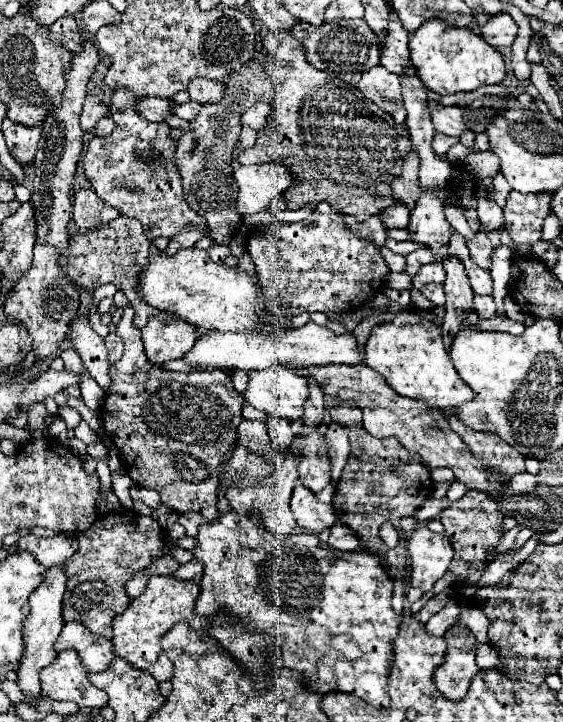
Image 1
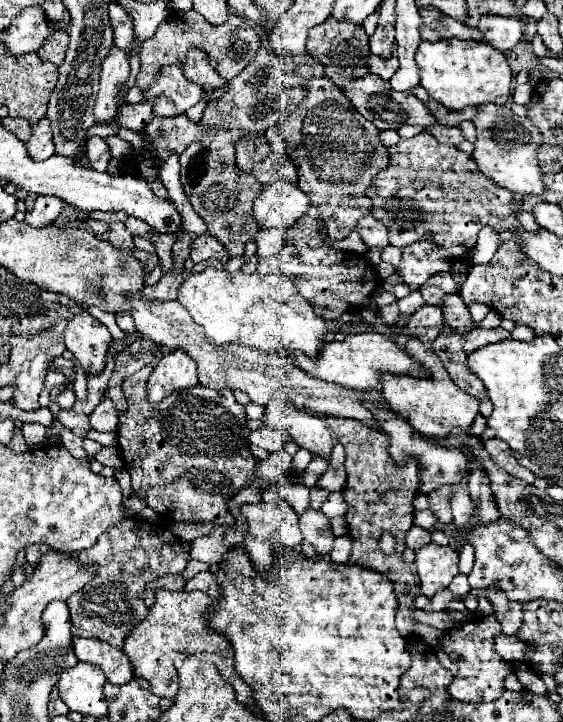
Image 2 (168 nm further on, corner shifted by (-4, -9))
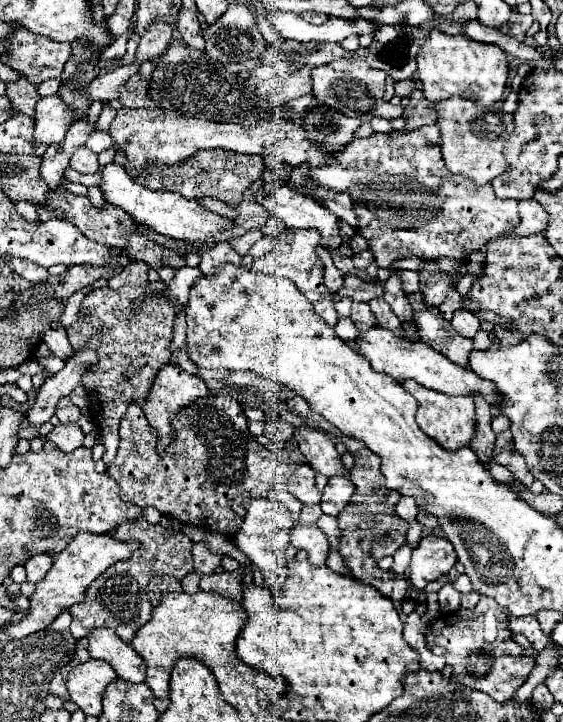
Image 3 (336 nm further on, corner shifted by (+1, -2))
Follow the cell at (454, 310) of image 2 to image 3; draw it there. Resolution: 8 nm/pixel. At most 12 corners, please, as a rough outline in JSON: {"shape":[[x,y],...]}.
{"shape":[[469,310],[453,312],[451,326],[473,338],[479,320]]}

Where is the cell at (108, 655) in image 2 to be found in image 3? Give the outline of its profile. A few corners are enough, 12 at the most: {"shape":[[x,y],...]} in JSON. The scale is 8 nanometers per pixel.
{"shape":[[111,628],[87,636],[87,652],[127,682],[145,680],[141,656]]}

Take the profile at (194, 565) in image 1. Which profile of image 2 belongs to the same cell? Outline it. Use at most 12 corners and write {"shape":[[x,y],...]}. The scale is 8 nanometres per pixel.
{"shape":[[198,573],[184,591],[204,591],[212,599],[222,595],[214,573]]}

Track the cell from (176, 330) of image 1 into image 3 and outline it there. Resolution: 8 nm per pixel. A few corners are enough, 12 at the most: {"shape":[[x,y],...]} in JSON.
{"shape":[[177,364],[155,374],[143,412],[159,434],[173,440],[171,416],[205,396],[199,376]]}

